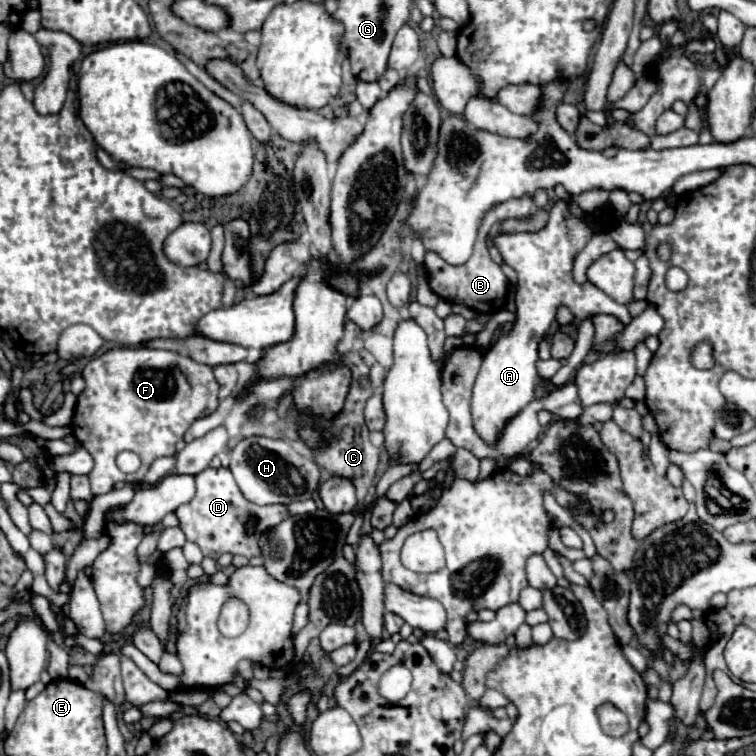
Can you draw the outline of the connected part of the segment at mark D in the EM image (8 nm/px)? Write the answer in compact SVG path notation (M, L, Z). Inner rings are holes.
M206 468L204 472L196 474L196 496L188 504L176 508L176 516L186 540L196 542L204 556L218 560L224 552L242 554L246 558L258 556L260 550L256 544L256 534L280 524L288 516L288 510L282 504L256 506L248 502L228 468Z

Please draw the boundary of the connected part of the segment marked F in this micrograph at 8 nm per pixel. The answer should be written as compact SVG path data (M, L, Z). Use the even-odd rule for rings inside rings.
M114 348L92 358L82 376L86 388L78 396L70 428L80 446L94 458L94 468L88 474L94 498L112 492L116 482L144 480L156 458L176 454L176 442L196 418L208 416L218 408L218 384L212 368L172 350ZM122 450L140 456L142 466L138 472L124 474L116 466L116 456Z

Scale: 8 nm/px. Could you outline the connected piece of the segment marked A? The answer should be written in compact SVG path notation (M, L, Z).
M558 200L550 208L550 218L546 226L538 232L518 232L518 234L498 234L494 236L494 246L500 250L502 260L516 270L516 320L512 332L500 336L494 346L484 354L482 368L472 390L472 420L476 432L486 440L494 442L502 432L504 424L516 416L532 398L538 382L538 346L548 336L556 312L560 306L570 308L576 320L594 314L612 314L628 324L632 318L624 304L616 304L606 292L596 288L592 282L578 284L572 278L572 268L576 256L590 242L590 238L604 230L604 224L594 218L578 218L570 208Z

